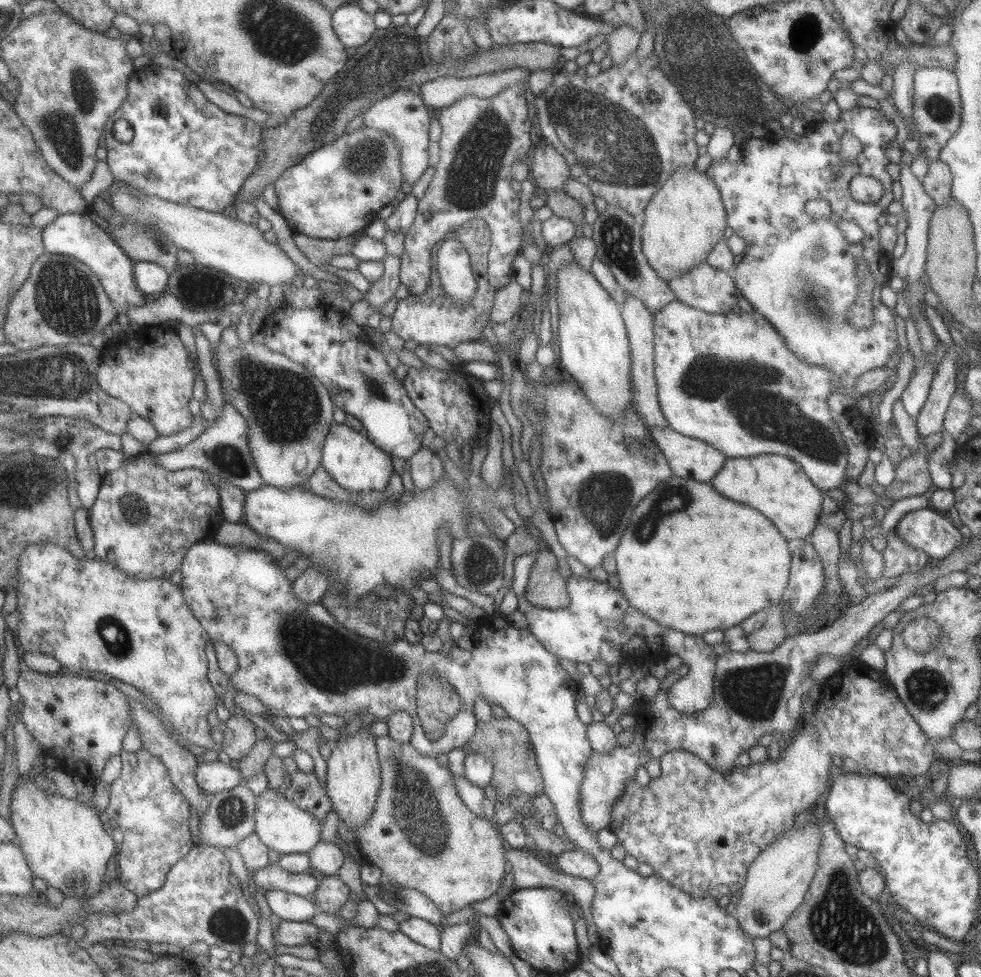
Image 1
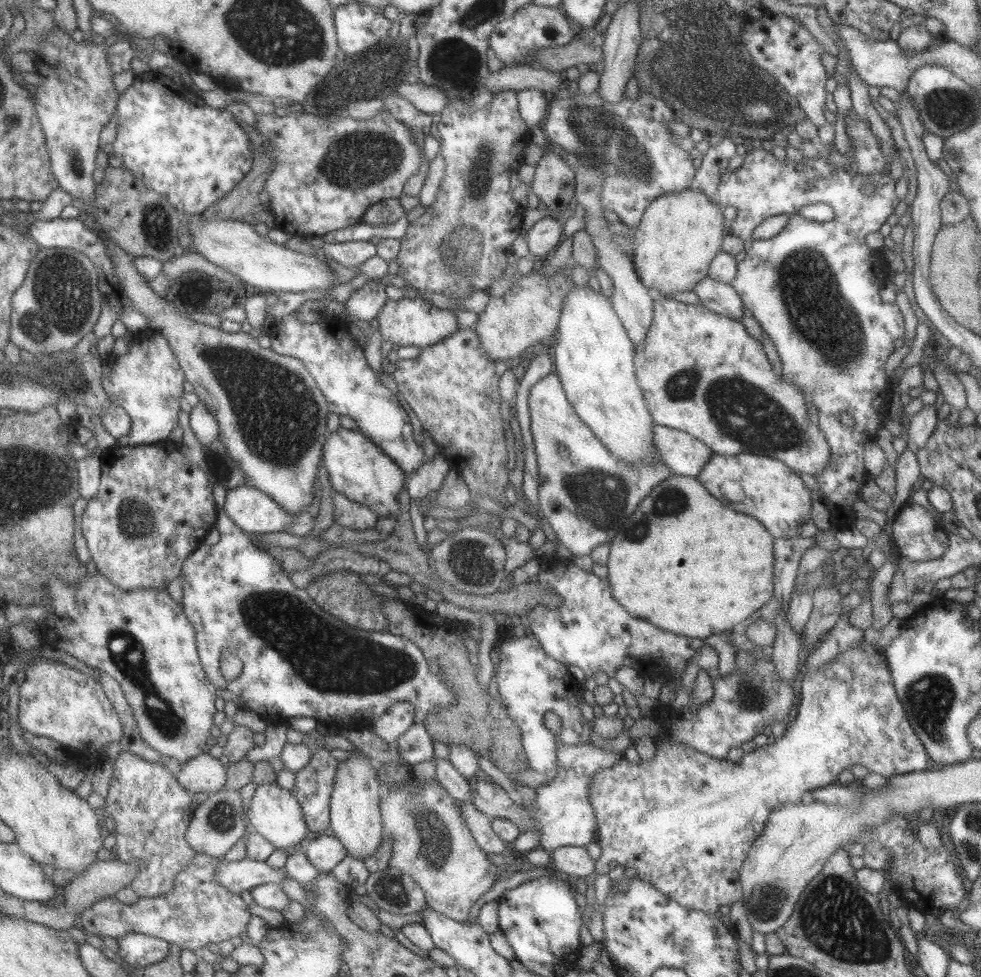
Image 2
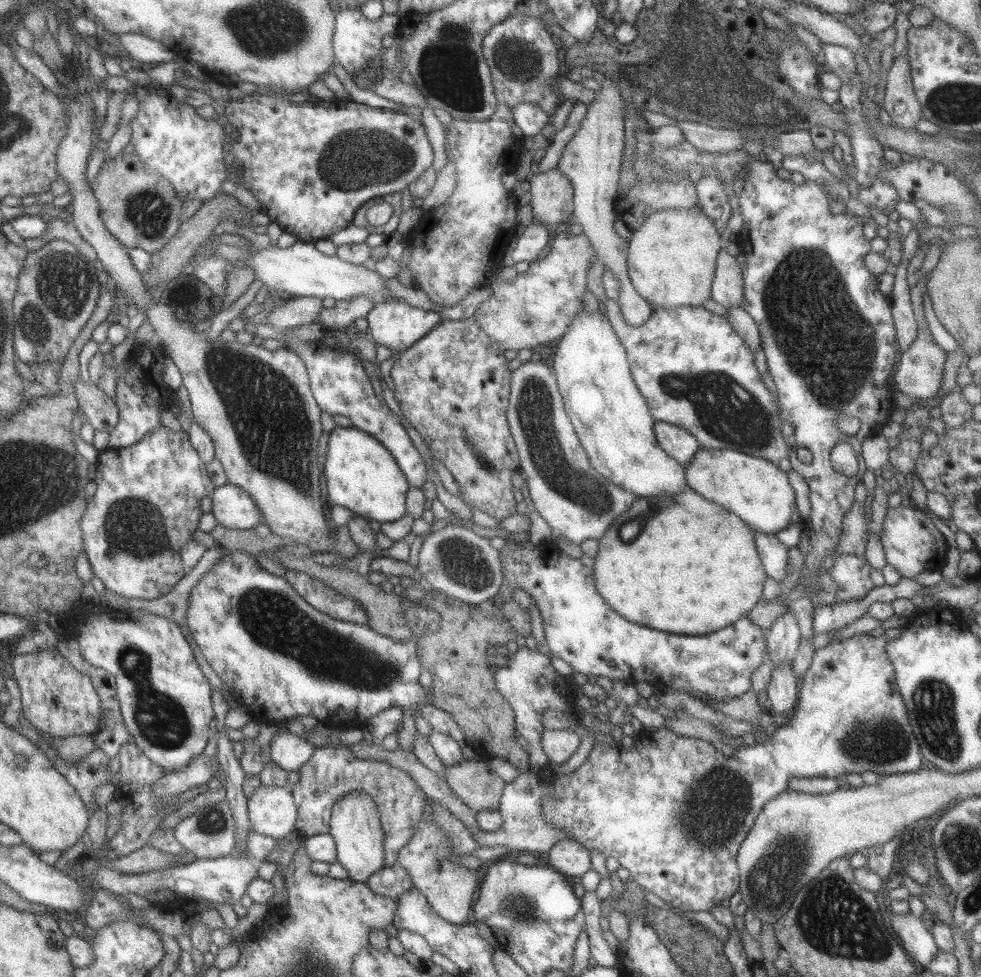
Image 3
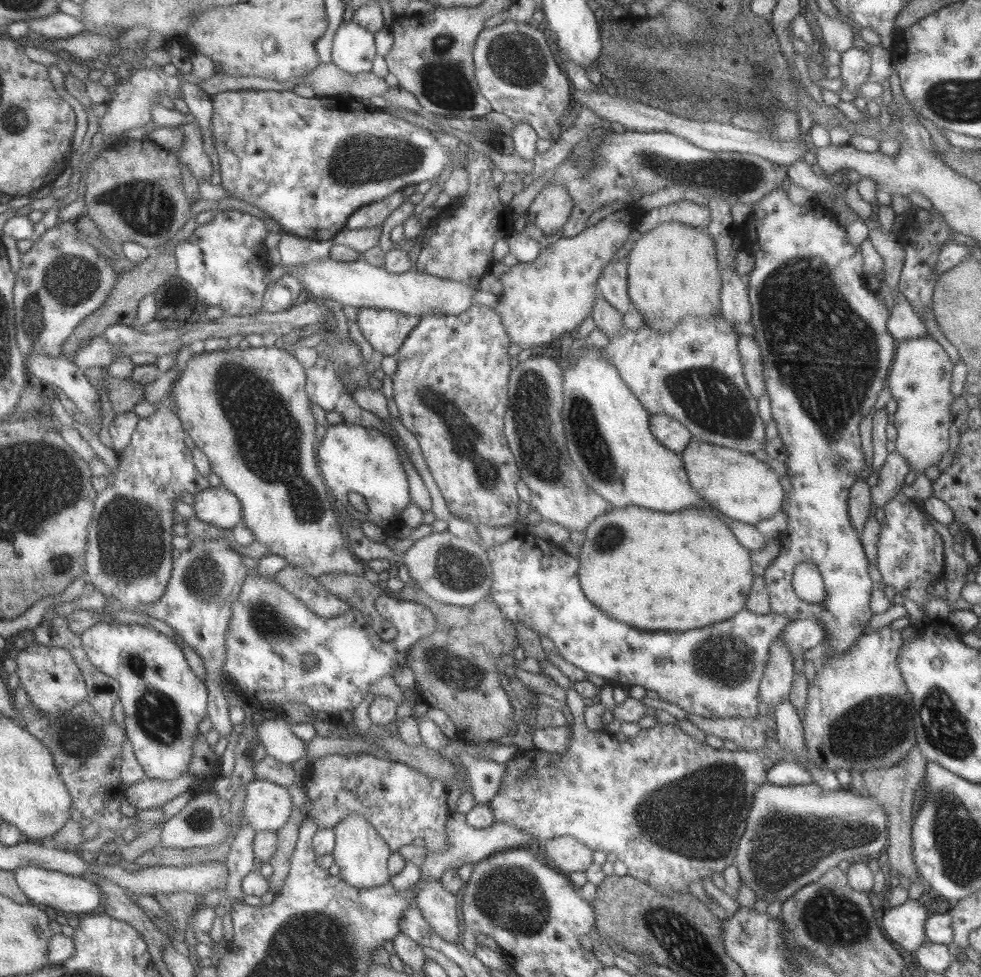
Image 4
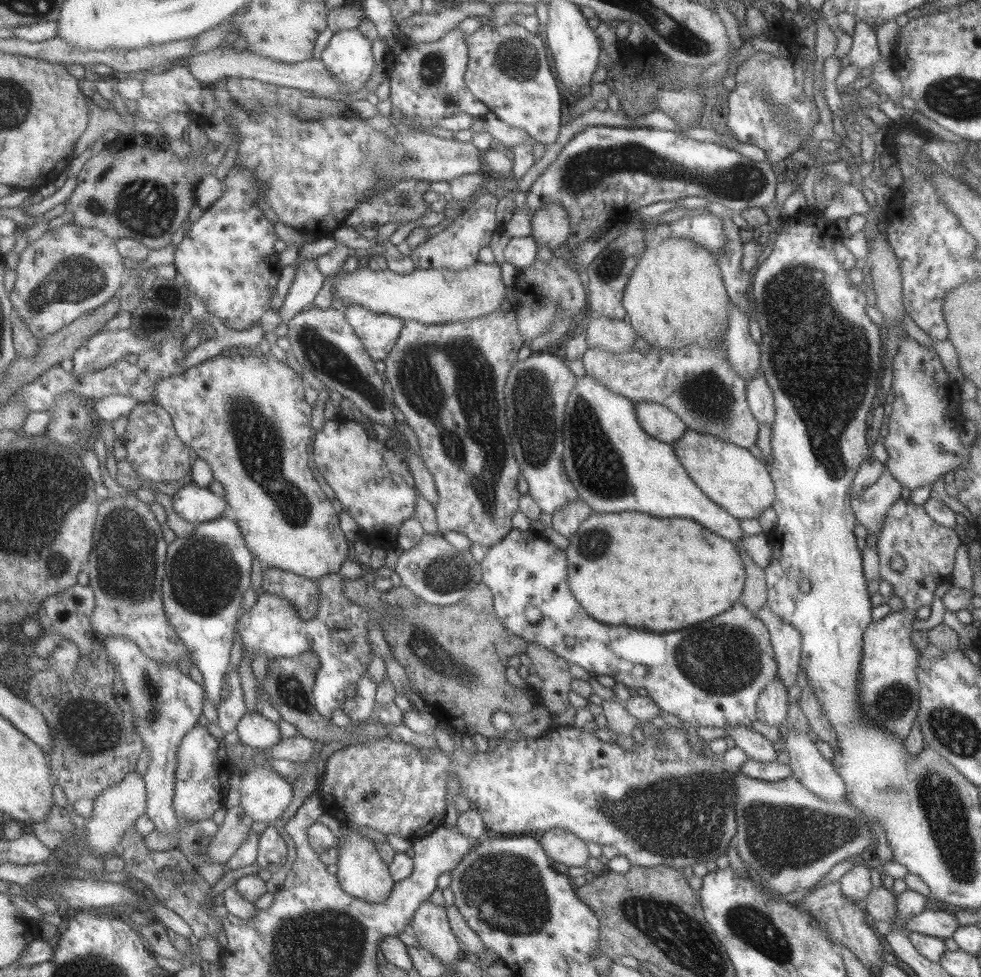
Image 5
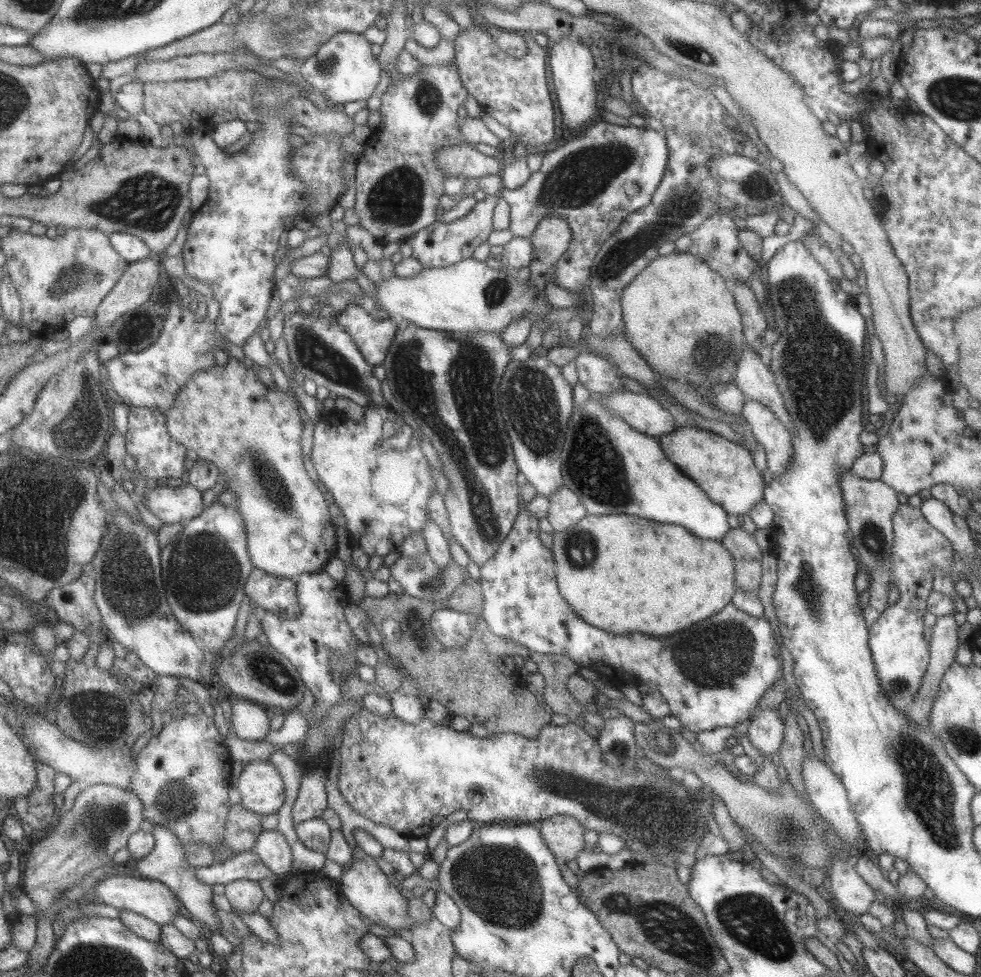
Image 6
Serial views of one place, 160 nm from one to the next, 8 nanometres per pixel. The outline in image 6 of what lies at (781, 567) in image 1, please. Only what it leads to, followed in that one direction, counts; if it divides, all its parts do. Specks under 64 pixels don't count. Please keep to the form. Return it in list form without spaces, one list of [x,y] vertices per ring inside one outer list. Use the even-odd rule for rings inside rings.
[[[605,514],[605,515],[585,515],[581,520],[575,522],[562,531],[553,531],[552,535],[552,557],[555,565],[555,580],[558,591],[565,603],[569,604],[569,609],[599,630],[603,630],[607,634],[615,637],[633,634],[633,632],[641,632],[653,638],[661,638],[661,636],[669,636],[681,628],[687,628],[699,620],[705,620],[713,614],[717,614],[721,608],[731,602],[736,582],[734,580],[734,568],[731,555],[722,547],[720,542],[715,540],[707,540],[706,538],[697,538],[690,532],[687,532],[682,526],[661,524],[653,522],[645,518],[637,518],[629,514]]]

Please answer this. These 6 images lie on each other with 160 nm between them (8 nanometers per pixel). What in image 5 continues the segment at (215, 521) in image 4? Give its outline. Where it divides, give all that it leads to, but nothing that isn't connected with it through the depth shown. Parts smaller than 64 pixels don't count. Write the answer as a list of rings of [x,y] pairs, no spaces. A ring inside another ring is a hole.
[[[191,482],[180,487],[171,497],[171,508],[187,522],[205,522],[222,515],[226,500],[208,488]]]

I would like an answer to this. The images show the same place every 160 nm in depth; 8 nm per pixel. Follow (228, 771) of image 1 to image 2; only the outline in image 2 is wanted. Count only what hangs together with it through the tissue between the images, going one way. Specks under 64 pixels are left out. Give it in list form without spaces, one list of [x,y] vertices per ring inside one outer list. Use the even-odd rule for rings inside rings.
[[[204,752],[182,763],[175,778],[190,794],[213,793],[224,785],[225,761]]]

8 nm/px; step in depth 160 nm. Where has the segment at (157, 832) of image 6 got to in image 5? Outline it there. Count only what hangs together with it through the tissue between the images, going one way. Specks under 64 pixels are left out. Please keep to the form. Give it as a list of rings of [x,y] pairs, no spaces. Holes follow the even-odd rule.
[[[105,637],[101,640],[101,648],[105,650],[107,654],[107,662],[116,669],[121,682],[123,682],[123,688],[125,688],[125,696],[128,698],[129,706],[131,707],[133,716],[133,729],[137,730],[137,736],[143,744],[142,750],[148,758],[148,767],[142,777],[144,780],[144,787],[146,788],[146,805],[145,814],[147,818],[154,824],[154,830],[160,834],[172,834],[172,832],[178,828],[178,818],[172,809],[173,798],[173,781],[175,765],[177,764],[177,746],[181,742],[181,738],[187,734],[189,729],[192,729],[197,723],[197,718],[201,716],[201,702],[203,695],[206,694],[203,691],[203,686],[195,684],[189,676],[184,676],[175,667],[165,667],[165,665],[157,665],[153,663],[153,660],[149,660],[137,646],[133,645],[133,642],[123,639],[123,637]]]

